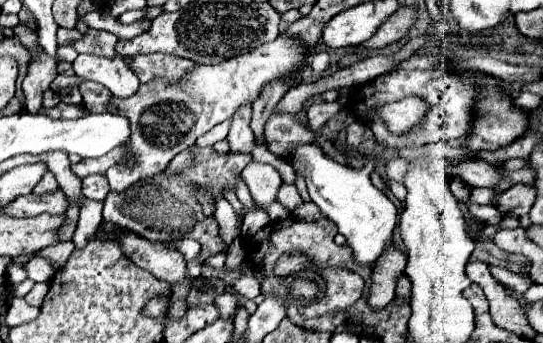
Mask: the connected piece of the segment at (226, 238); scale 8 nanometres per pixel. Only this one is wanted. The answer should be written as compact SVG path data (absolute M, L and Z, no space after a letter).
M223 196L216 200L215 218L219 224L220 236L228 250L234 238L240 234L242 223L238 221L232 205Z

